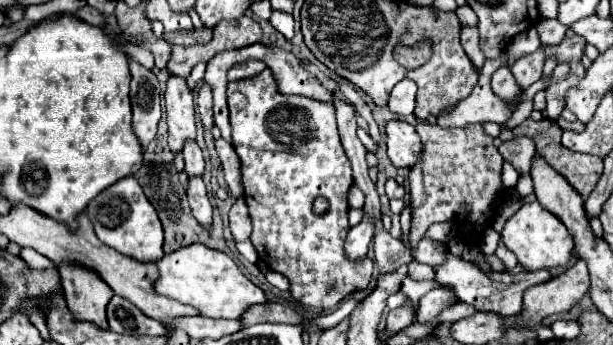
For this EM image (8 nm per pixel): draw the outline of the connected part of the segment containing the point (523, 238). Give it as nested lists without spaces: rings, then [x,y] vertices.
[[[539,201],[525,203],[513,217],[507,219],[505,229],[501,231],[505,247],[515,253],[519,265],[527,271],[565,267],[573,255],[573,237],[567,227],[547,209],[541,207]]]

